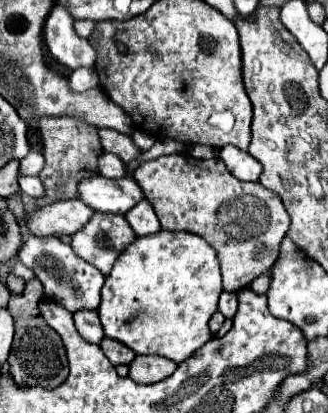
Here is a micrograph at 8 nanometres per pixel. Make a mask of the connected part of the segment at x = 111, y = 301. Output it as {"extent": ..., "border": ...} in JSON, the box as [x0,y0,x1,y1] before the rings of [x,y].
{"extent":[98,231,222,363],"border":[[[158,231],[154,235],[136,237],[136,241],[120,253],[102,287],[102,303],[98,313],[106,337],[124,343],[138,355],[160,355],[180,363],[212,337],[208,321],[218,309],[220,293],[222,275],[214,249],[194,233]]]}

